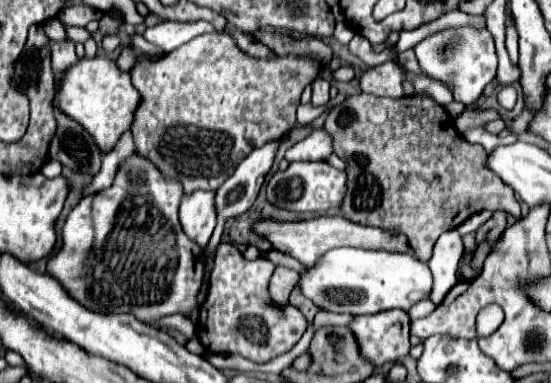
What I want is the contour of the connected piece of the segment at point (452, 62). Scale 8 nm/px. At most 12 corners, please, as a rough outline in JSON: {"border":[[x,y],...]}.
{"border":[[444,28],[412,50],[464,106],[496,76],[488,28]]}

